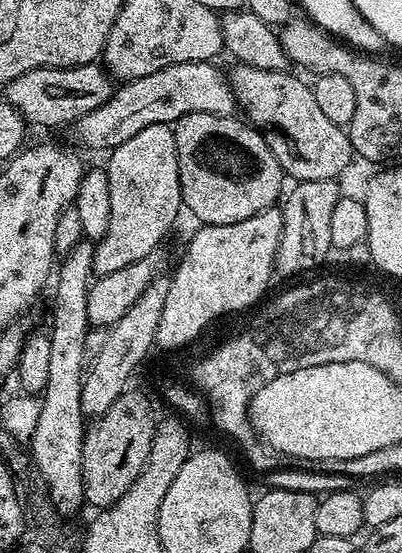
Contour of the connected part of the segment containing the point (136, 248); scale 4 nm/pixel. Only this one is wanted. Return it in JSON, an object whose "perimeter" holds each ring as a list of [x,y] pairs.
{"perimeter":[[[171,124],[148,125],[148,129],[140,129],[124,145],[113,148],[109,152],[110,160],[104,163],[108,177],[108,189],[112,193],[112,213],[108,217],[108,229],[102,239],[93,244],[93,270],[98,275],[116,273],[116,269],[124,269],[144,257],[155,254],[162,243],[162,238],[170,231],[170,226],[178,219],[178,211],[183,210],[182,190],[180,189],[180,169],[176,157],[176,137]]]}

